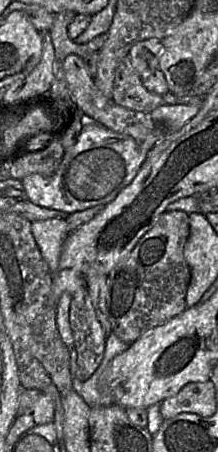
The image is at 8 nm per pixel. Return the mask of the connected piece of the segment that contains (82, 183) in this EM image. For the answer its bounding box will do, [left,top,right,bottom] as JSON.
[20,119,149,215]

